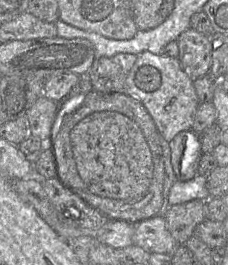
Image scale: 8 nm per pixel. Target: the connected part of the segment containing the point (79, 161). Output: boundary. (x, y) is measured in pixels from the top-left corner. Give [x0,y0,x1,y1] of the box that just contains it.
[70,111,153,200]

